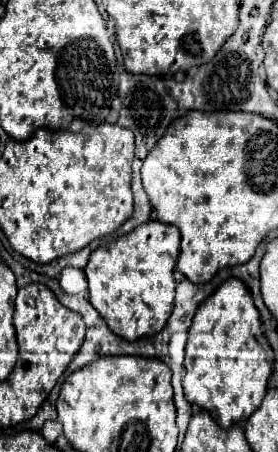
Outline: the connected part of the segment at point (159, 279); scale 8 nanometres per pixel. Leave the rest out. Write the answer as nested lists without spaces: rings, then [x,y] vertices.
[[[147,221],[131,233],[97,247],[85,267],[89,301],[107,321],[109,329],[127,339],[155,335],[167,323],[175,299],[175,261],[179,257],[179,229],[161,221]]]

